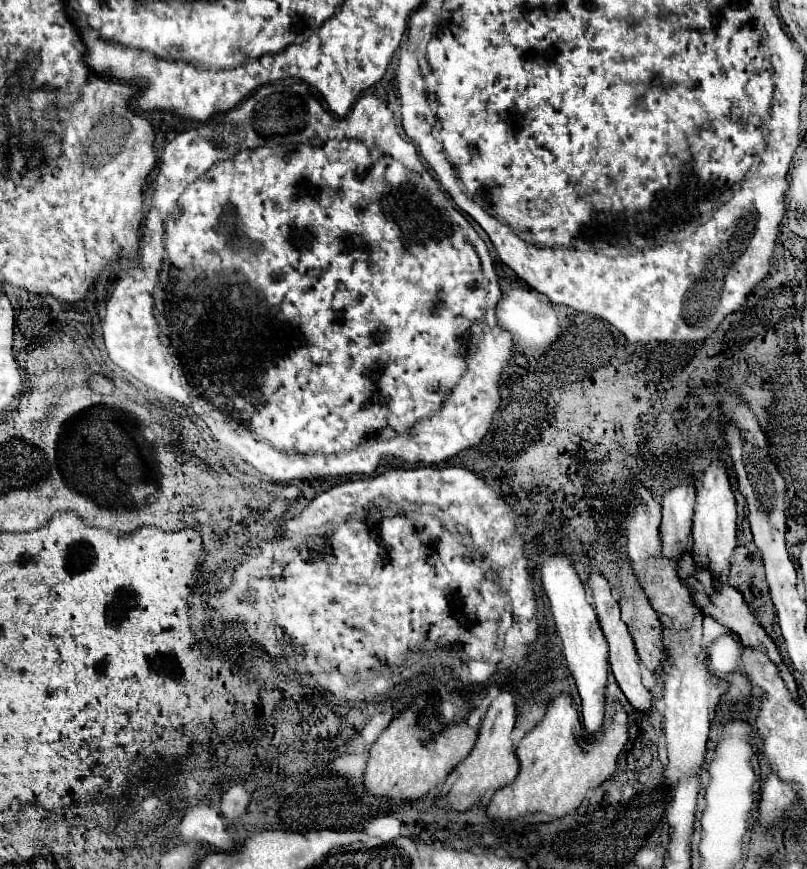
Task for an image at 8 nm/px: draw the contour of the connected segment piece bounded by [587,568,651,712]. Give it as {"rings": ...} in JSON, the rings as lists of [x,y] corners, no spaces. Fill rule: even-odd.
{"rings":[[[593,568],[591,574],[589,574],[589,590],[591,590],[591,596],[593,596],[593,606],[595,606],[595,612],[599,616],[599,624],[603,628],[603,634],[609,642],[609,662],[611,662],[611,670],[615,674],[615,680],[617,684],[621,686],[623,694],[627,696],[627,700],[637,708],[637,710],[643,710],[647,712],[651,708],[651,694],[649,690],[641,684],[641,672],[639,672],[639,664],[637,664],[637,652],[635,652],[635,644],[633,644],[633,638],[629,634],[629,628],[627,624],[621,620],[621,608],[619,608],[619,602],[613,598],[611,594],[611,586],[607,582],[607,578],[603,576],[603,572],[599,568]]]}

